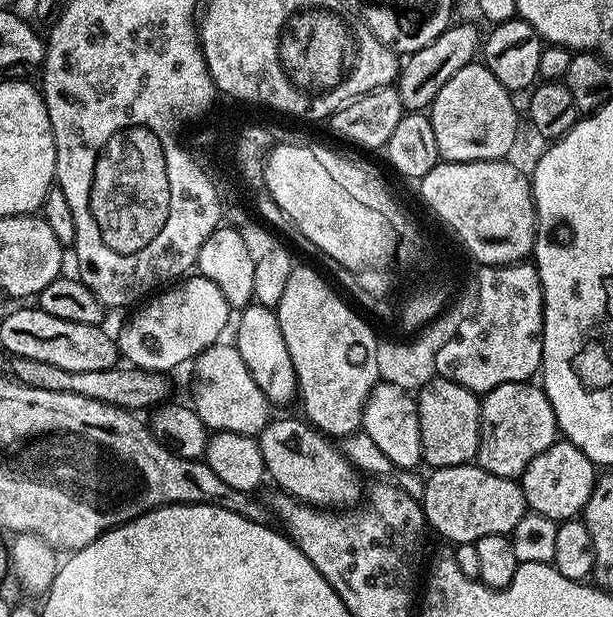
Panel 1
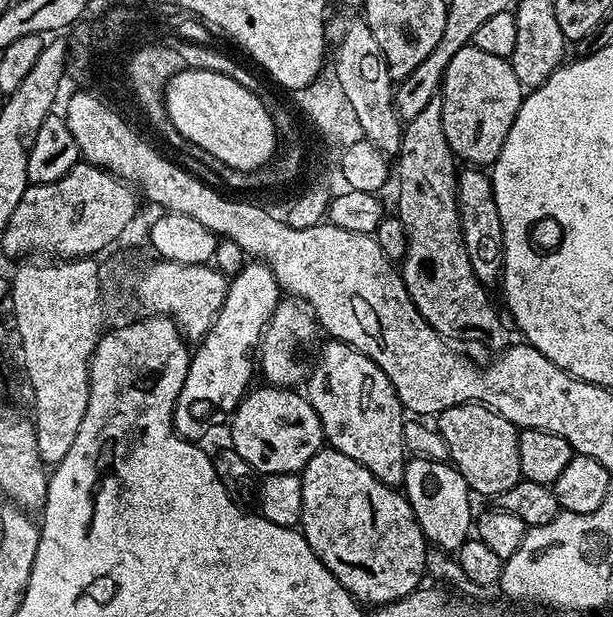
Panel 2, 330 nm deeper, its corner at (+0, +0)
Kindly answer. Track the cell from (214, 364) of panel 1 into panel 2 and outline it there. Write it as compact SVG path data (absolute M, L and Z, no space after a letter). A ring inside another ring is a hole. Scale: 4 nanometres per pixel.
M253 387L230 417L231 447L260 474L304 471L306 462L325 447L324 431L307 395L292 388Z

